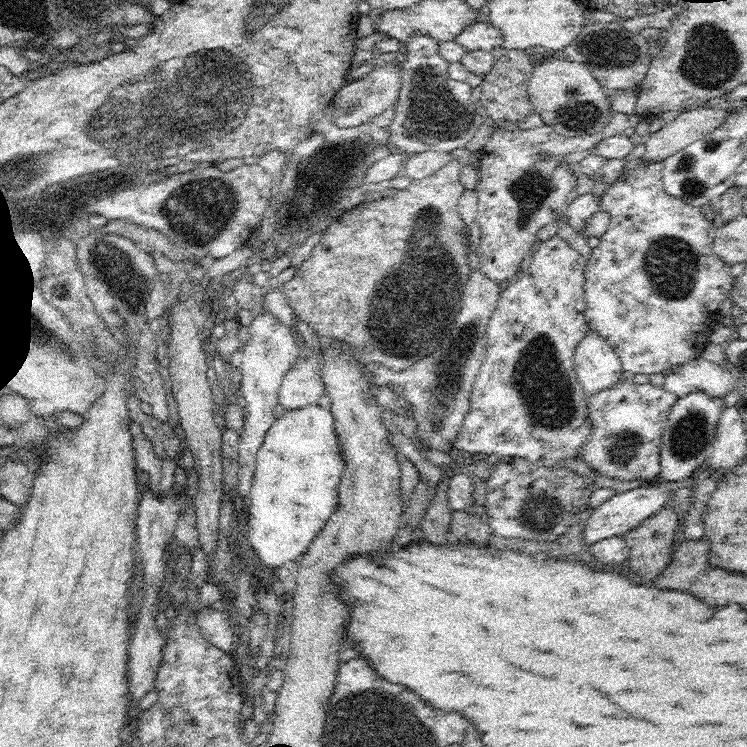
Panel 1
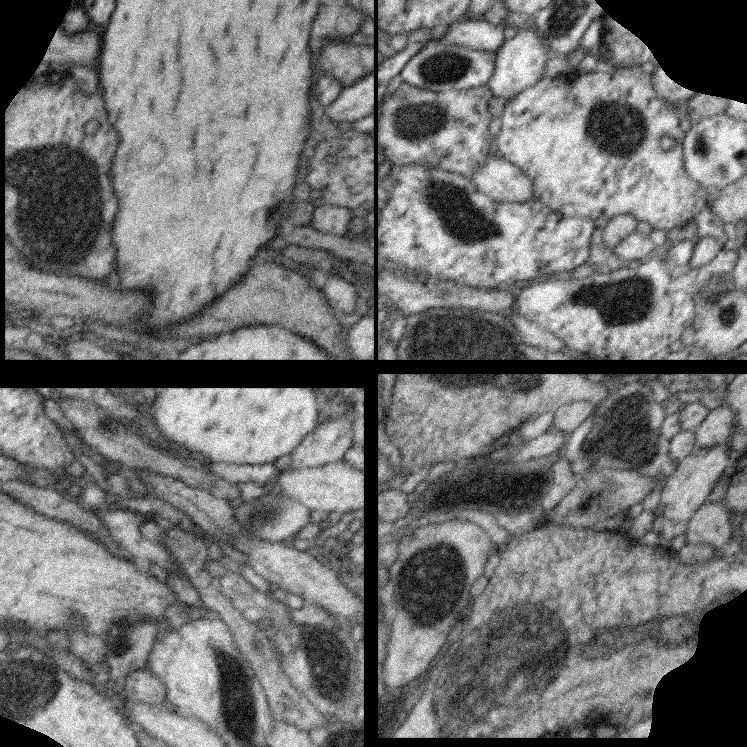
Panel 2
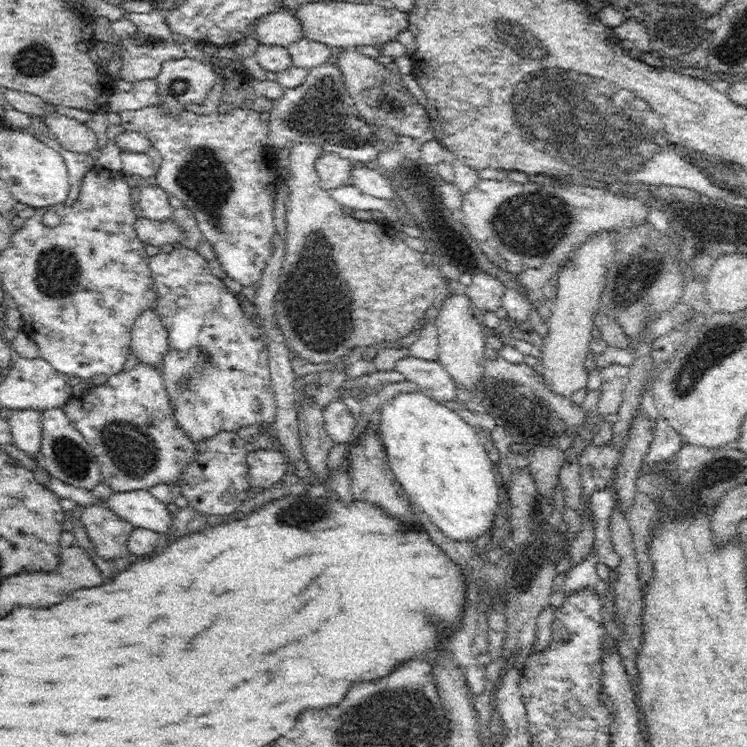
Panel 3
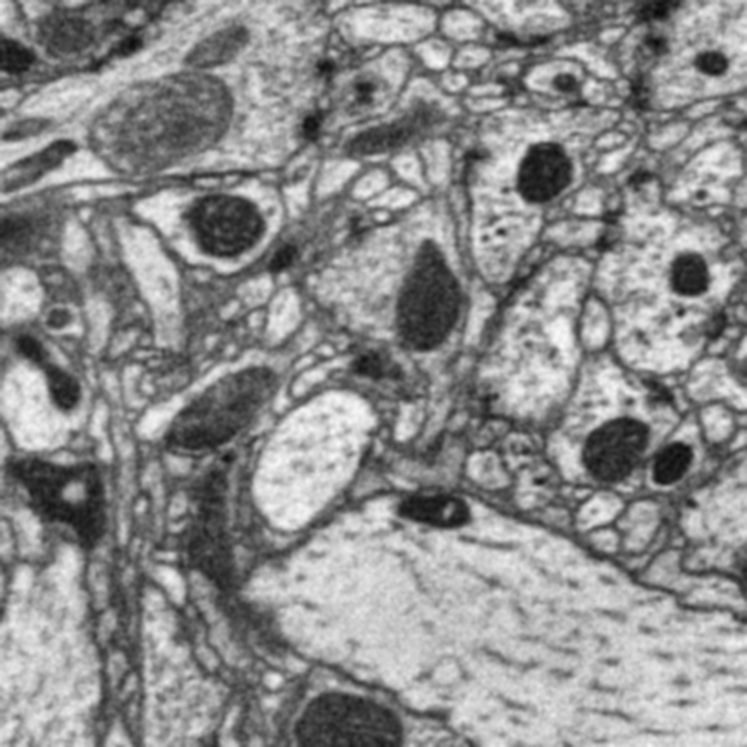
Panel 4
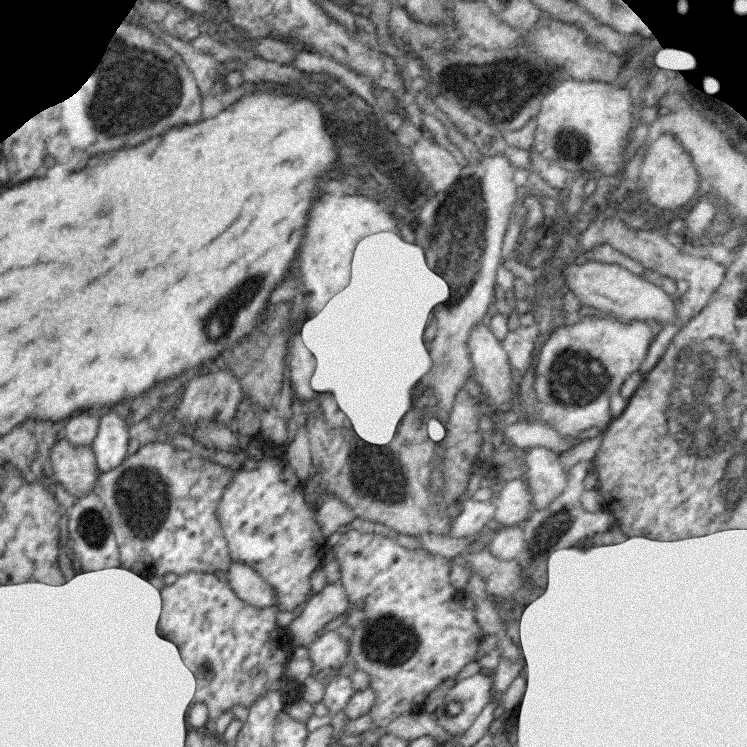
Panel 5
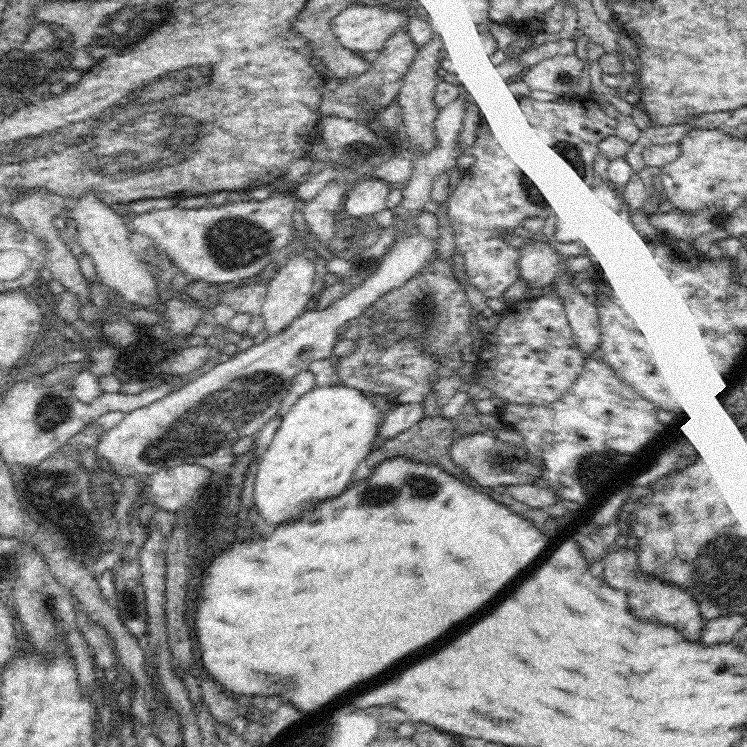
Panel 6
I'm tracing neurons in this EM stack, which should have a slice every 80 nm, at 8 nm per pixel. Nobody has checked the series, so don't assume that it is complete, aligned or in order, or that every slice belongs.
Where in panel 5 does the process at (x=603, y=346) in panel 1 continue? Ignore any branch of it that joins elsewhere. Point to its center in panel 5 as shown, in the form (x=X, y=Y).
(x=250, y=587)

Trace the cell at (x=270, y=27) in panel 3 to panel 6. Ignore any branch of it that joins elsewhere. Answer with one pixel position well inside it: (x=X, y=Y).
(x=473, y=7)

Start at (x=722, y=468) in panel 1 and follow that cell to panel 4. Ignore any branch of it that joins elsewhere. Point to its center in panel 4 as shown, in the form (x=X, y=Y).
(x=718, y=423)

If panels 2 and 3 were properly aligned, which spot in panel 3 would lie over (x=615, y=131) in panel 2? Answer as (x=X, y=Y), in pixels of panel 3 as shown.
(x=60, y=270)

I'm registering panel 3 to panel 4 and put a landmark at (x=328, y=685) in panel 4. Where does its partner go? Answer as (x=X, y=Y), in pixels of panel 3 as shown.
(x=418, y=685)

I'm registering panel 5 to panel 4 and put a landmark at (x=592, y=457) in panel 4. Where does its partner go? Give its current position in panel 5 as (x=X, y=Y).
(x=151, y=483)

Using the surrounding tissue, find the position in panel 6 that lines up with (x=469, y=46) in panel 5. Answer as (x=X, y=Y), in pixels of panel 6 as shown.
(x=53, y=555)

